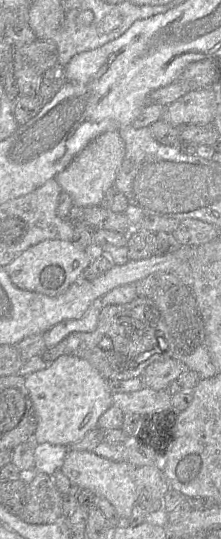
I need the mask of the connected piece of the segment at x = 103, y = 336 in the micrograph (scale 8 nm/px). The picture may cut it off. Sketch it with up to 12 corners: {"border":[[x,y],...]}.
{"border":[[147,297],[102,307],[41,357],[87,360],[107,380],[142,376],[175,342]]}

